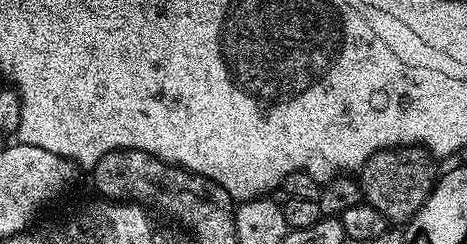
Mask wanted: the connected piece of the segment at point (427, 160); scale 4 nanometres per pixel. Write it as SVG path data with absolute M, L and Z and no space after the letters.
M397 146L390 150L379 150L378 153L371 154L358 171L363 201L369 202L374 208L378 208L378 212L382 212L382 216L386 216L389 223L407 224L411 222L414 215L427 204L428 198L436 189L438 177L436 162L437 159L429 154L427 149L410 146Z

